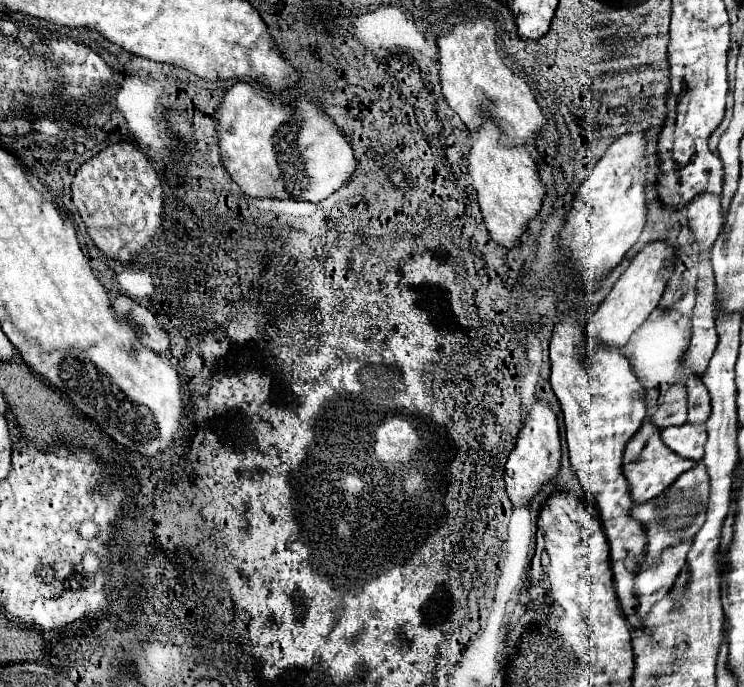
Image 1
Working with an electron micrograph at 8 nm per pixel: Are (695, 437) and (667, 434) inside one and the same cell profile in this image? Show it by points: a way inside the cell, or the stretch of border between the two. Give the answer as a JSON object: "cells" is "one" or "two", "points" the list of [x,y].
{"cells":"one","points":[[681,437]]}

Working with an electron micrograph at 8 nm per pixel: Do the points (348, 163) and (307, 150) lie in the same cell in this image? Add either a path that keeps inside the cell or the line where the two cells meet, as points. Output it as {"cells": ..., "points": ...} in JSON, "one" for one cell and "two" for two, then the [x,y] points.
{"cells":"one","points":[[328,162]]}

